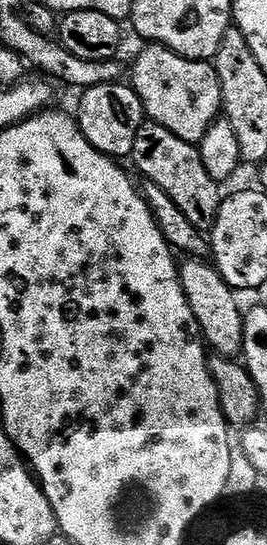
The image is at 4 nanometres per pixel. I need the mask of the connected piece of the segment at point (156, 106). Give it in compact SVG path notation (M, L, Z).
M162 43L143 47L134 59L134 68L129 68L128 83L140 97L145 118L168 129L168 133L176 133L180 141L201 144L204 133L222 111L222 90L213 62L185 59Z

